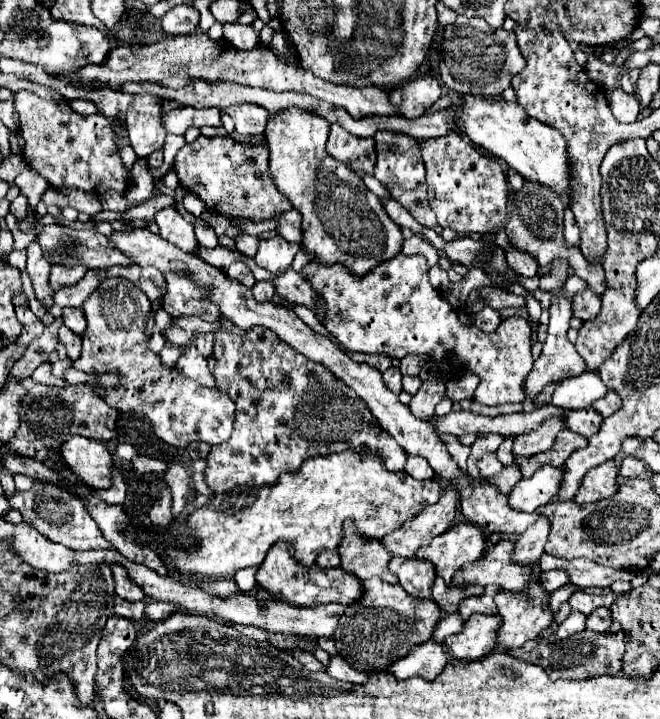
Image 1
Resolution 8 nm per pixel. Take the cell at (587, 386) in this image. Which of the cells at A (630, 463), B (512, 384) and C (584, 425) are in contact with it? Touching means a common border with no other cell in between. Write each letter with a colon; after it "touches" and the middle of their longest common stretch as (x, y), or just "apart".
A: apart
B: apart
C: touches (577, 409)

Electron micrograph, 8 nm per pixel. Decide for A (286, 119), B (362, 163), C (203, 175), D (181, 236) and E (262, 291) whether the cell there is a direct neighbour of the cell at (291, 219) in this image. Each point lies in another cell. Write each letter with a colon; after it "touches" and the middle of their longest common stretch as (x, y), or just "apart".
A: touches (301, 222)
B: apart
C: touches (282, 212)
D: apart
E: apart

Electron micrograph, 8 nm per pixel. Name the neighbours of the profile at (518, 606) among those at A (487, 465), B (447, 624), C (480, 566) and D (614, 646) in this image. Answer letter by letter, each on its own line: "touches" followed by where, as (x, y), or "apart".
A: apart
B: apart
C: touches (510, 591)
D: touches (525, 643)

